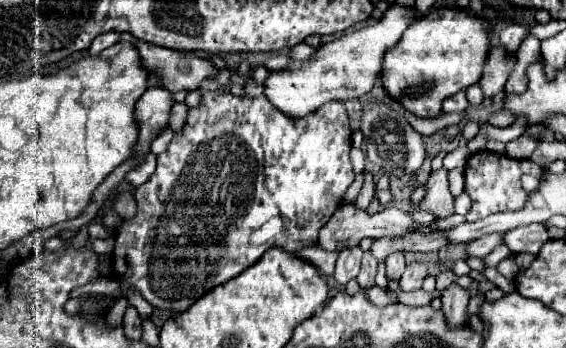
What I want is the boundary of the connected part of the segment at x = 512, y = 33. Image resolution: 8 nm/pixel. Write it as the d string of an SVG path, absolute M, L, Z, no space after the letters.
M515 22L507 28L503 28L499 32L499 38L501 38L501 44L509 50L509 52L517 52L519 44L523 42L523 38L529 34L529 24L523 24L523 22Z

